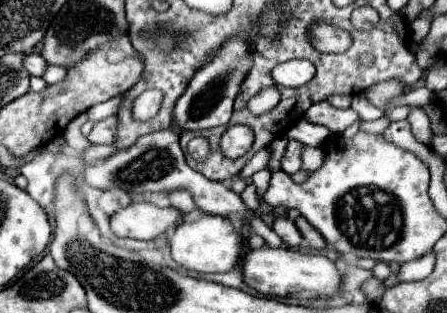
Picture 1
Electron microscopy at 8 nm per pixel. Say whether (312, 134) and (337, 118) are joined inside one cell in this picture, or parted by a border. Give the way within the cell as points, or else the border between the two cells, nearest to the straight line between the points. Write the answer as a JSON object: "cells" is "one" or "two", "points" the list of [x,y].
{"cells":"two","points":[[303,118],[306,118],[310,123],[313,123],[314,125],[321,125],[327,127],[333,133],[333,136]]}

